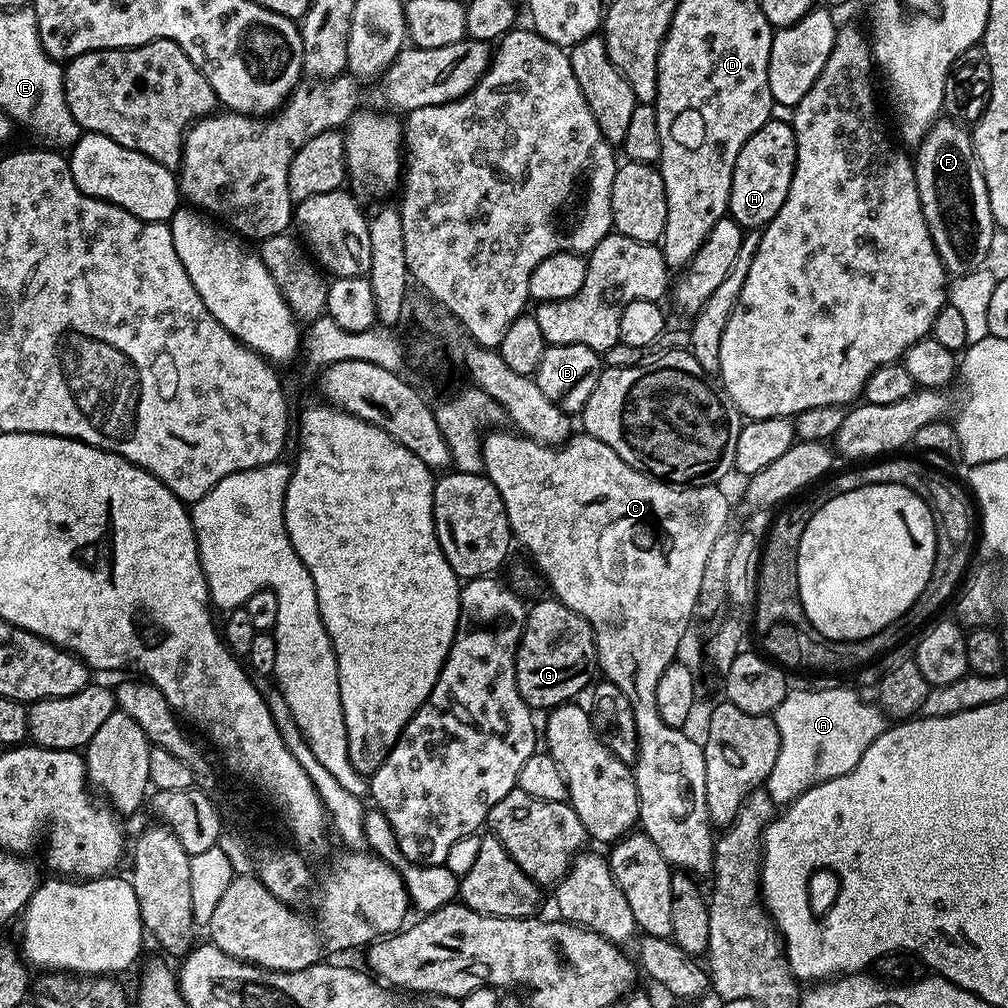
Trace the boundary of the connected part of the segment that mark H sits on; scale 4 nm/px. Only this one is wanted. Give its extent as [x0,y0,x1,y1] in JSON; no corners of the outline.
[728,119,796,230]

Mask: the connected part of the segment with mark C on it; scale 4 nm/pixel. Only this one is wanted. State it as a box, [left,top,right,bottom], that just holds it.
[482,430,730,878]

